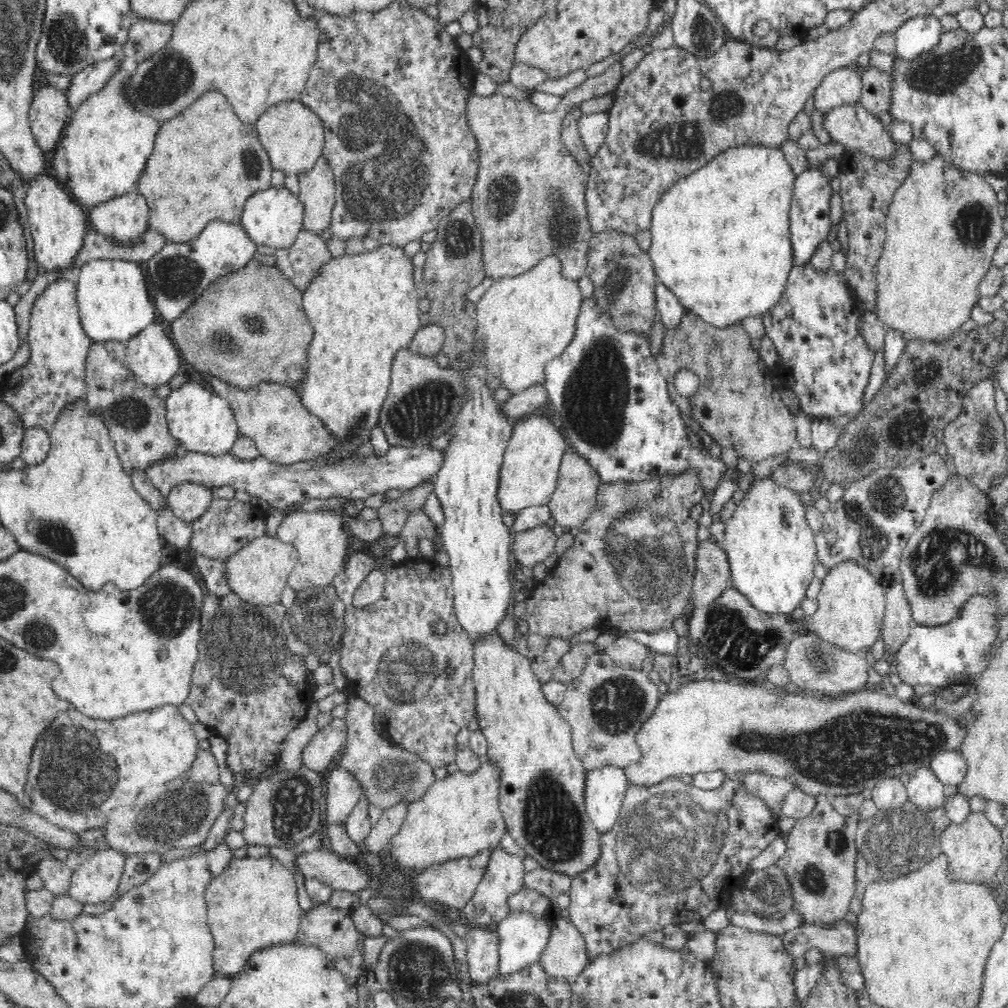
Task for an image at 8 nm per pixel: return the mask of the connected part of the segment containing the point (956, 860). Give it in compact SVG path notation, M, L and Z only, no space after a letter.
M969 810L962 822L950 822L940 832L941 852L949 858L949 874L952 879L978 881L986 879L993 885L998 866L1002 861L1003 836L1001 829L994 826L982 811Z

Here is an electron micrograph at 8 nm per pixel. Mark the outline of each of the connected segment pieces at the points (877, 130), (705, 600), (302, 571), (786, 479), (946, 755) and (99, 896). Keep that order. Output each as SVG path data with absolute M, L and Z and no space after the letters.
M862 104L832 106L822 113L822 128L832 142L848 149L863 150L876 158L890 156L890 135L882 129L879 119Z
M712 537L698 539L694 550L694 576L689 606L708 605L732 584L728 555Z
M318 510L295 511L286 515L280 520L276 536L297 548L298 558L287 584L298 591L309 585L324 587L333 582L337 574L344 570L352 533L346 528L342 513L335 510Z
M784 462L774 471L774 478L780 483L789 486L792 490L802 494L814 488L816 481L823 479L822 464L816 464L814 470L806 468L802 462Z
M944 751L929 764L947 788L957 789L966 778L967 762L960 751Z
M109 845L83 856L82 863L73 872L69 895L82 904L108 901L122 884L129 856L130 854L127 854L127 852Z

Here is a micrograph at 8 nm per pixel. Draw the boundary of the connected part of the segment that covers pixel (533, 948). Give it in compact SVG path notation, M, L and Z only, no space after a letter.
M510 911L502 921L496 924L500 933L499 971L516 972L527 965L538 963L542 952L548 947L555 916L546 913L538 917L530 911Z

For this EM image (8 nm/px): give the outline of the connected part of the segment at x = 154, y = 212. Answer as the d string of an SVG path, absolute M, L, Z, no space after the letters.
M210 90L198 96L190 106L186 106L186 110L174 114L174 118L161 122L154 136L154 150L152 154L148 154L135 188L146 199L149 208L147 224L159 230L168 242L188 242L196 238L210 220L240 222L246 198L258 190L265 190L271 184L273 170L256 125L244 122L236 116L236 111L224 94L220 94L218 90Z

